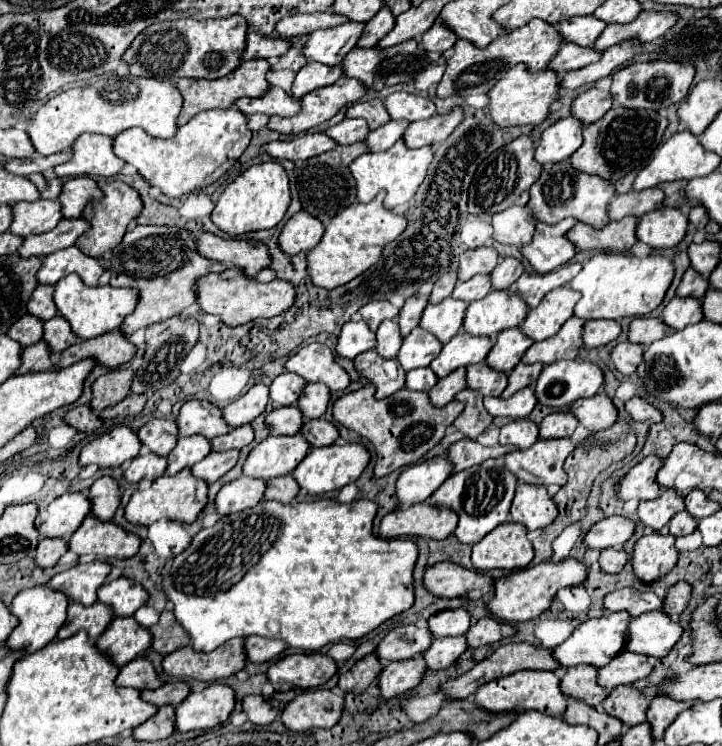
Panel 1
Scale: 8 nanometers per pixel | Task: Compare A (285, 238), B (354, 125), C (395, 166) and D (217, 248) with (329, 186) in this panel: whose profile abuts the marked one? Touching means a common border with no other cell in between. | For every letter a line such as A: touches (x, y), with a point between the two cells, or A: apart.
A: touches (314, 216)
B: touches (350, 144)
C: touches (353, 175)
D: apart

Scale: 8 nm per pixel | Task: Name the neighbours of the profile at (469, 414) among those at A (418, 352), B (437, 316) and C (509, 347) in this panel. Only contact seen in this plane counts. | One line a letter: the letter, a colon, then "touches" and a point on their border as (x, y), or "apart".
A: apart
B: apart
C: apart

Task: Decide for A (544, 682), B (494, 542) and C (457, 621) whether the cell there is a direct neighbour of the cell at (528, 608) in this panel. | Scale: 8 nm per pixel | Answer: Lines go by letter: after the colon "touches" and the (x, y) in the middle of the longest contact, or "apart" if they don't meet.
A: apart
B: touches (520, 568)
C: apart

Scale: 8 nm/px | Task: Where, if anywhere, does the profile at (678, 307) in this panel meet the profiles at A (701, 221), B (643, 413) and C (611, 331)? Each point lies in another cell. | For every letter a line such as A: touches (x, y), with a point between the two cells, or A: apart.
A: apart
B: apart
C: apart

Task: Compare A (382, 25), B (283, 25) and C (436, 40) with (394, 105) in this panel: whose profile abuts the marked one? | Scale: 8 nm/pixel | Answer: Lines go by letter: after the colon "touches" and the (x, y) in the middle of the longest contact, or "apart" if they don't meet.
A: apart
B: apart
C: apart

